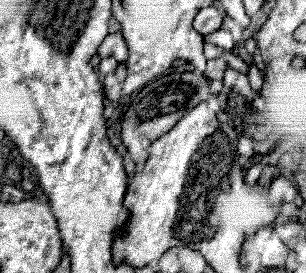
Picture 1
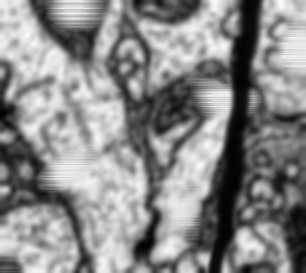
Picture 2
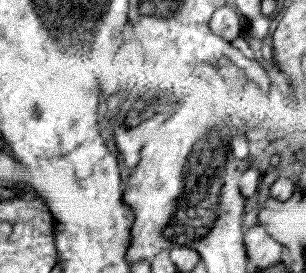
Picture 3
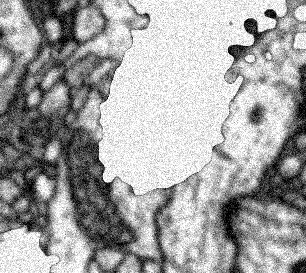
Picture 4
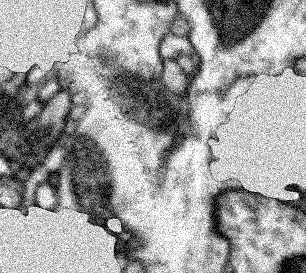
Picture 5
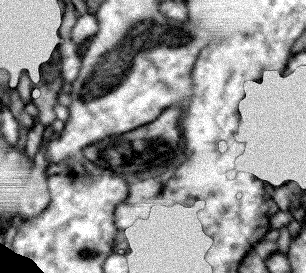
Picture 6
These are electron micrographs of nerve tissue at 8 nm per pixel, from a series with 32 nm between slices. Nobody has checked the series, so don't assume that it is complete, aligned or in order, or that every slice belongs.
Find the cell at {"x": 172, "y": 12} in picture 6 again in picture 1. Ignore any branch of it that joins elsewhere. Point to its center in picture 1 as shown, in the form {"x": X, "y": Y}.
{"x": 194, "y": 264}

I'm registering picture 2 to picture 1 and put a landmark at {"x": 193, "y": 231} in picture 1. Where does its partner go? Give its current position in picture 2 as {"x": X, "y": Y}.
{"x": 211, "y": 233}

